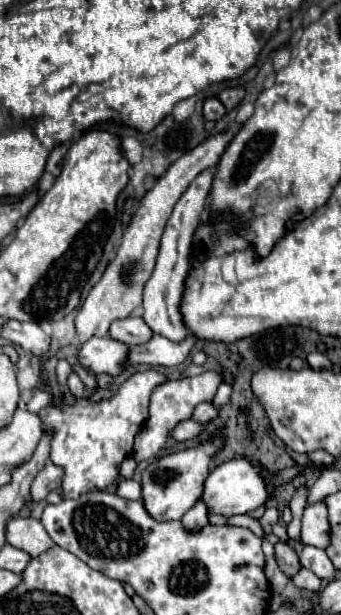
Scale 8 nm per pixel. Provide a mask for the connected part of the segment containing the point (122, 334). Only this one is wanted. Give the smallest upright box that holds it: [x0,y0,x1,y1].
[109,317,153,345]

